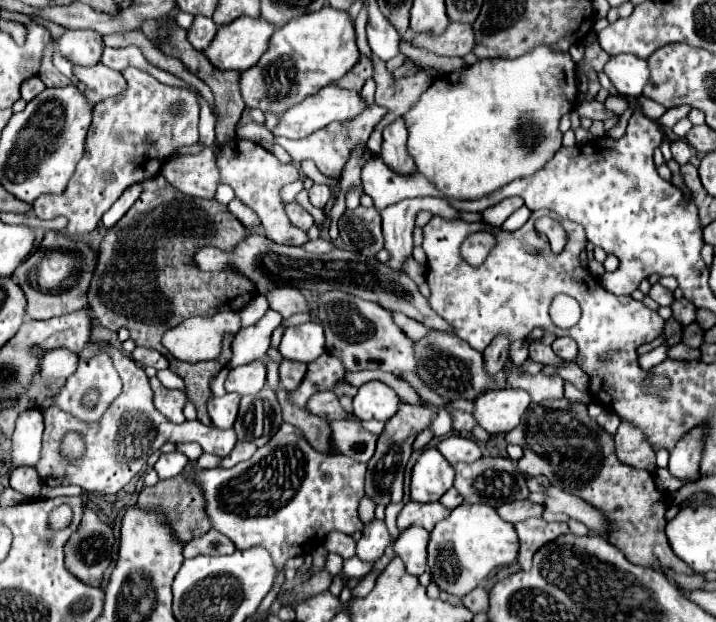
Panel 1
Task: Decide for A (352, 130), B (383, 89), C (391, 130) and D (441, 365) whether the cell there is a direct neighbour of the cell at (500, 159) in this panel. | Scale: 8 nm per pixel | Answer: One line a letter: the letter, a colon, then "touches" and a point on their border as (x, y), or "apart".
A: apart
B: touches (417, 98)
C: touches (406, 143)
D: apart

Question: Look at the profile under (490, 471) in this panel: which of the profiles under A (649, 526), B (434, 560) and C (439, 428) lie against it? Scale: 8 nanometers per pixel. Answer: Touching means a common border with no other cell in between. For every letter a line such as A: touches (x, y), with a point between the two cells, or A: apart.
A: touches (521, 471)
B: touches (480, 503)
C: apart

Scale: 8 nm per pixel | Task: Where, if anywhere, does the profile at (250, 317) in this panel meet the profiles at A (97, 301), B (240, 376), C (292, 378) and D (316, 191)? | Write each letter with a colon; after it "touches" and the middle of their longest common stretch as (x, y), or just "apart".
A: touches (247, 303)
B: apart
C: apart
D: apart

